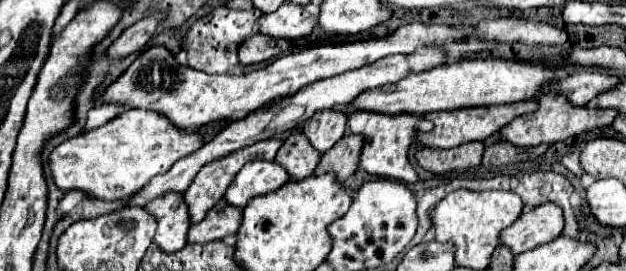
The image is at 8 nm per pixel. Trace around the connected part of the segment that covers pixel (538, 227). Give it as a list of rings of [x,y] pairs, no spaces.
[[[545,203],[531,211],[525,211],[513,225],[509,225],[501,233],[501,243],[507,245],[515,255],[519,255],[559,237],[563,225],[563,209],[555,203]]]

